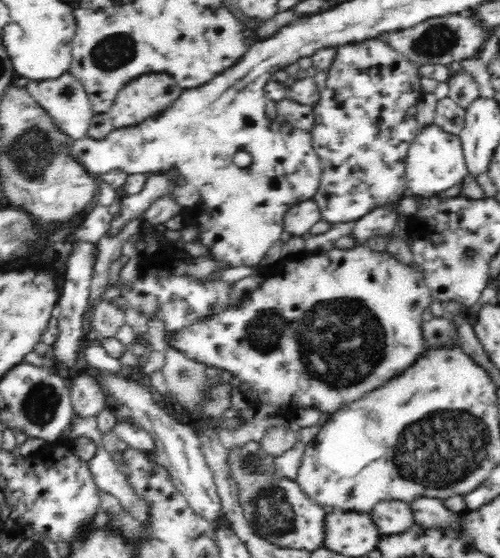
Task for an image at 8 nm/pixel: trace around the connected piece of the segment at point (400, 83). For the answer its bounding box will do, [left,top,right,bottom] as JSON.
[310,37,424,225]

